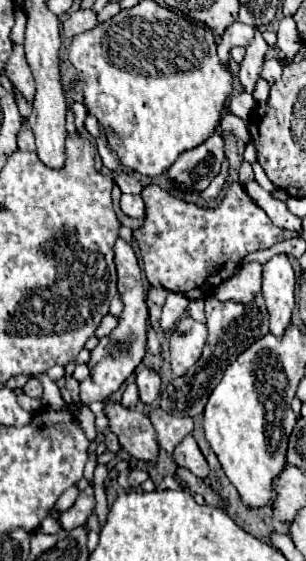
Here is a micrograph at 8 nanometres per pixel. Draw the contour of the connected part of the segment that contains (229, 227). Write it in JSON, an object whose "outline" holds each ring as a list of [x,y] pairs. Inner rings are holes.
{"outline":[[[241,184],[229,186],[217,210],[187,204],[159,186],[147,186],[141,196],[147,206],[147,220],[143,228],[133,232],[133,236],[141,248],[147,282],[151,286],[163,286],[171,292],[179,292],[191,300],[211,296],[225,278],[237,272],[239,260],[245,254],[271,248],[283,240],[283,230],[279,230],[269,216],[251,202]],[[193,288],[197,288],[197,294],[191,294]]]}

